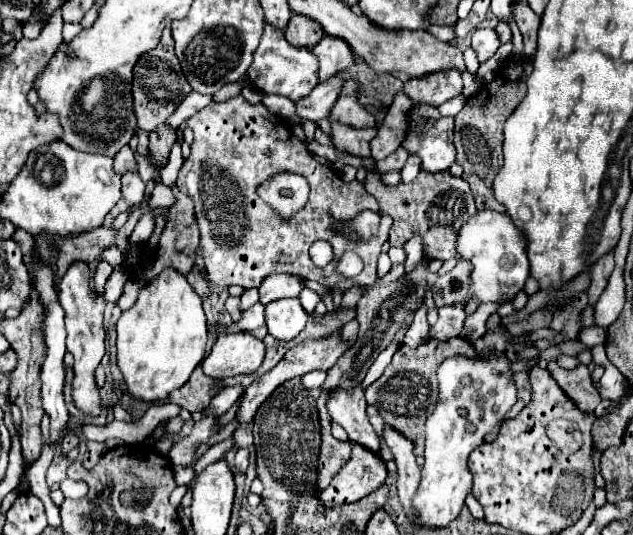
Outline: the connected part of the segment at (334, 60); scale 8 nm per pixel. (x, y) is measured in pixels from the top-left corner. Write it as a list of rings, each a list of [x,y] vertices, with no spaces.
[[[328,34],[312,48],[312,52],[320,60],[320,80],[330,78],[344,68],[350,68],[356,56],[354,50],[350,50],[350,44],[346,44],[346,40]]]

